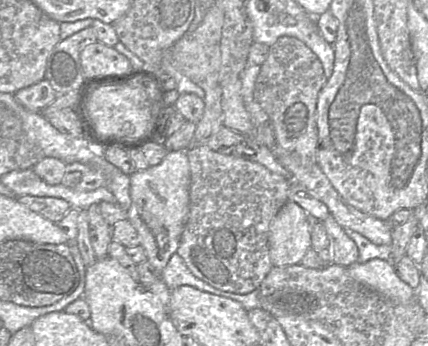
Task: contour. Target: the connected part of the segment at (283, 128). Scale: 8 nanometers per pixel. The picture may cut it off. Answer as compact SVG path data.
M283 36L269 47L266 60L257 66L260 68L255 80L253 99L268 116L277 144L288 152L316 161L318 140L316 106L319 92L327 81L321 61L301 40Z

